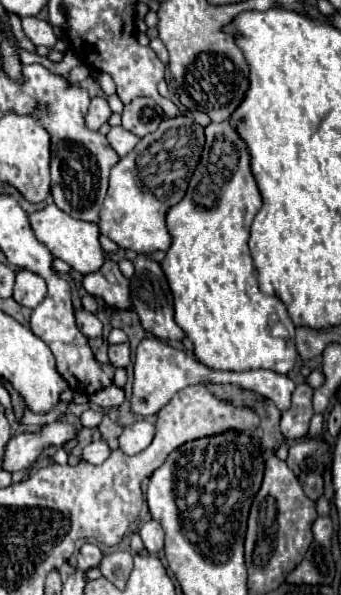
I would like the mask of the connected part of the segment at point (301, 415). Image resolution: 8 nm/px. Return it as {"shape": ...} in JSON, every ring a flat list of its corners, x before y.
{"shape":[[299,383,291,395,291,407,281,413,279,429,287,441,295,441,307,435,309,421,313,417,313,389,307,383]]}

